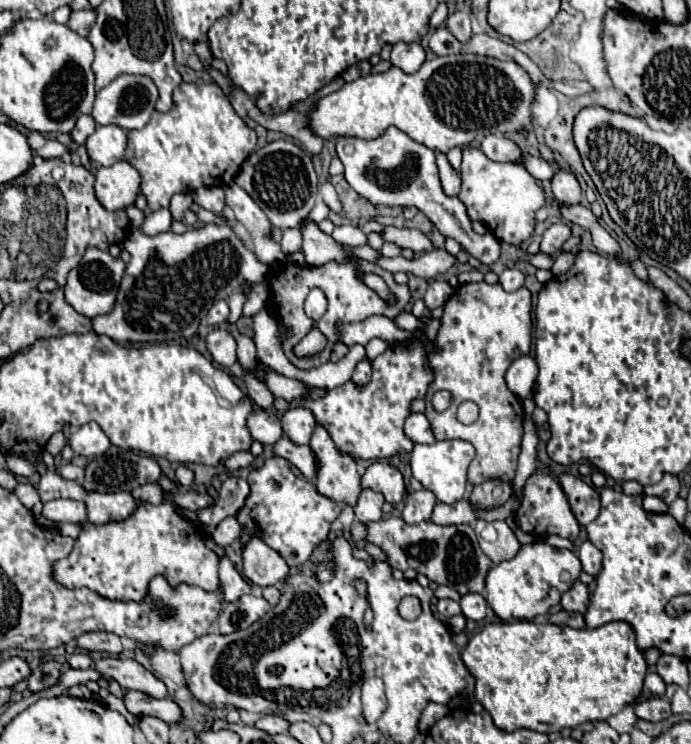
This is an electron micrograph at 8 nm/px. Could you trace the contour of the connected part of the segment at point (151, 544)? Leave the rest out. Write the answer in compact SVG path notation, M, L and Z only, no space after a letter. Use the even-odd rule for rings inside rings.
M171 497L163 499L163 503L159 505L141 501L137 509L123 521L109 521L103 525L83 521L81 533L75 539L73 551L65 559L55 561L51 575L57 583L61 583L67 589L87 587L95 591L97 595L111 601L137 601L137 603L143 601L149 595L149 581L159 573L163 573L169 579L171 587L187 583L187 585L201 587L209 593L217 593L219 591L219 557L205 545L205 541L207 541L207 529L199 521L193 523L187 517L183 517L179 513L177 503Z

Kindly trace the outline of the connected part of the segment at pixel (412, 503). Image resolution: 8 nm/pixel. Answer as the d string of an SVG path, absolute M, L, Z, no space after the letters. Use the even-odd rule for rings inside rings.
M421 489L413 495L407 497L405 501L405 523L409 525L419 525L423 521L429 521L431 515L433 515L433 509L437 505L437 499L431 491L427 489Z

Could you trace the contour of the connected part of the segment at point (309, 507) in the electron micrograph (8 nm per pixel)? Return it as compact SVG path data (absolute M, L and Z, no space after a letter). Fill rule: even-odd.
M281 457L267 459L261 469L253 469L249 475L249 487L251 493L243 509L239 509L237 519L247 527L249 533L259 529L261 539L271 549L279 551L289 567L303 565L311 557L313 549L327 539L329 525L339 515L337 505L331 499L319 495L315 483L295 477L287 461Z

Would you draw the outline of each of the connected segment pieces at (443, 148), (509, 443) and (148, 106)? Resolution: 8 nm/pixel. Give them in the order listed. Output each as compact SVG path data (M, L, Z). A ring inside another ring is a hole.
M459 53L427 59L413 75L403 73L399 67L391 67L385 73L371 73L345 83L337 93L319 99L309 119L315 135L323 139L339 135L375 139L389 127L397 127L435 153L449 153L453 147L471 145L477 135L531 131L535 91L537 83L533 83L529 73L515 61Z
M485 281L457 287L445 303L445 313L441 317L443 329L439 329L441 353L431 355L435 381L425 397L425 415L431 421L437 439L463 439L475 447L477 455L467 473L467 479L473 485L495 477L507 477L507 481L515 477L523 439L523 403L507 387L505 373L517 357L527 355L531 349L531 309L531 291L527 287L507 293L499 283L489 285ZM441 389L449 391L453 399L449 409L437 413L431 405L431 397ZM463 401L473 401L479 407L479 419L471 425L463 425L457 419L457 407Z
M119 75L115 81L111 81L105 89L101 89L97 93L97 99L95 99L95 105L93 105L93 119L99 125L115 123L115 125L119 125L121 129L127 129L127 131L141 129L149 121L157 99L159 99L157 87L153 85L153 81L149 77Z

